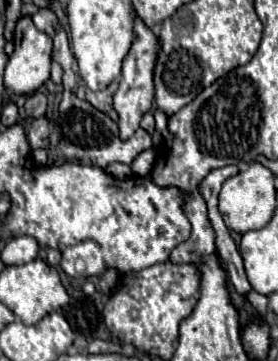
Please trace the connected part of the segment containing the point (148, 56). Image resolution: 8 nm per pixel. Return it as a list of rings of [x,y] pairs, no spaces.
[[[135,17],[135,43],[131,47],[131,51],[127,53],[127,57],[123,59],[123,73],[119,79],[119,89],[113,97],[113,107],[119,115],[119,135],[121,139],[129,139],[133,137],[133,133],[139,129],[139,121],[143,117],[145,111],[151,109],[153,103],[153,67],[155,67],[155,59],[157,59],[157,51],[159,51],[159,41],[155,37],[155,33],[145,27],[145,23],[141,19]]]

